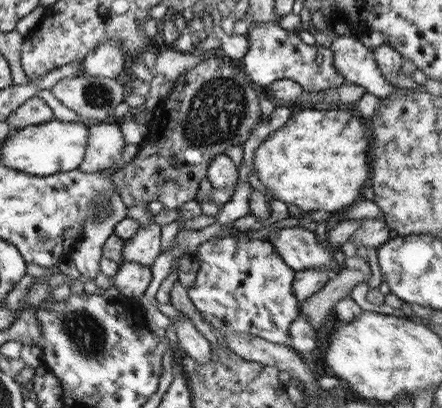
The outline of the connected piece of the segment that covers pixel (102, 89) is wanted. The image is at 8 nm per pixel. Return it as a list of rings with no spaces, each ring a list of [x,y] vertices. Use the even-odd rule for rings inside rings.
[[[64,77],[50,90],[56,100],[88,121],[111,118],[112,108],[126,95],[123,84],[116,79],[102,77]]]

